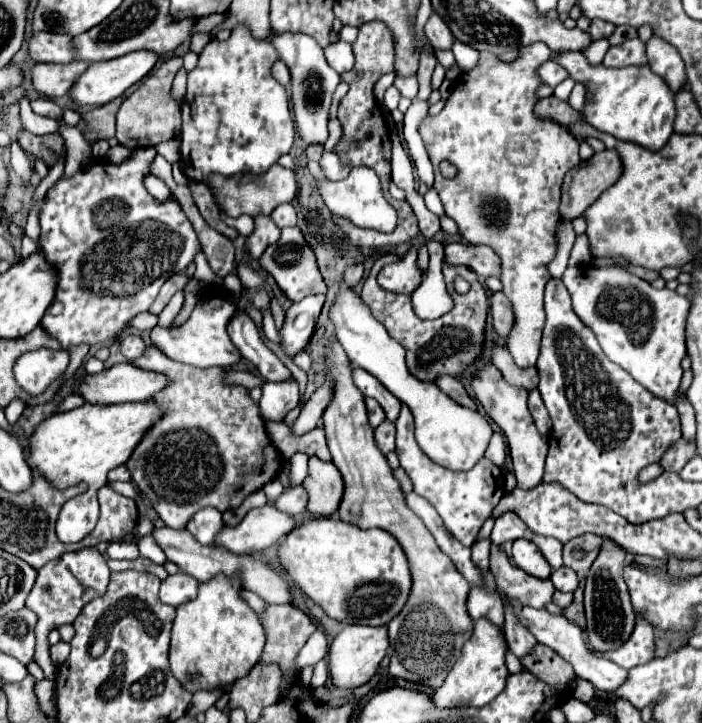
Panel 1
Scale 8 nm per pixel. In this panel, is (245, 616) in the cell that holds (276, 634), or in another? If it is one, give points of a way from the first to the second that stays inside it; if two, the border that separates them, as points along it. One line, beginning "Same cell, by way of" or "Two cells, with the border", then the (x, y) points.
Two cells, with the border (260, 662), (264, 646), (266, 645), (266, 635), (264, 632), (263, 624), (260, 620), (261, 615)

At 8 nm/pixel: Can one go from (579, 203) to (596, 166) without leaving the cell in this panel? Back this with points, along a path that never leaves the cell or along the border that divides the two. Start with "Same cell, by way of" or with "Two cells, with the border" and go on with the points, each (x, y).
Same cell, by way of (588, 185)

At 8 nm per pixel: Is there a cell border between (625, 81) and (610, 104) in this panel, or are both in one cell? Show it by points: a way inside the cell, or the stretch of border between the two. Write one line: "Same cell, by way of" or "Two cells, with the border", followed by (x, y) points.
Same cell, by way of (610, 103)

